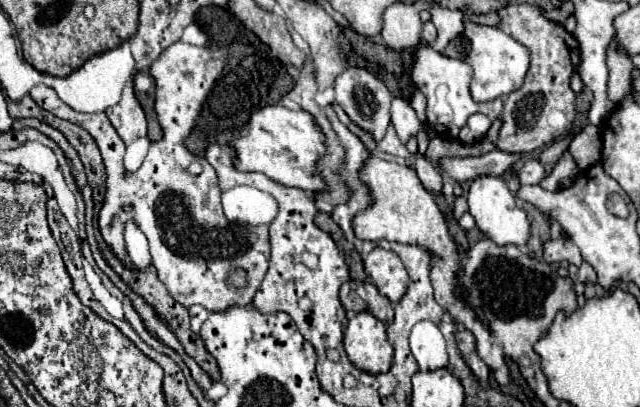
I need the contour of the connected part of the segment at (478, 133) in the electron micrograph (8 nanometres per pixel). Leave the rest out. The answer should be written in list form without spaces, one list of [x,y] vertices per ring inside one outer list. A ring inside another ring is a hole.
[[[474,114],[474,116],[470,116],[468,124],[460,130],[460,136],[458,136],[458,138],[460,138],[464,144],[480,142],[480,140],[486,136],[490,124],[492,124],[492,122],[490,122],[488,116],[484,116],[484,114]]]

